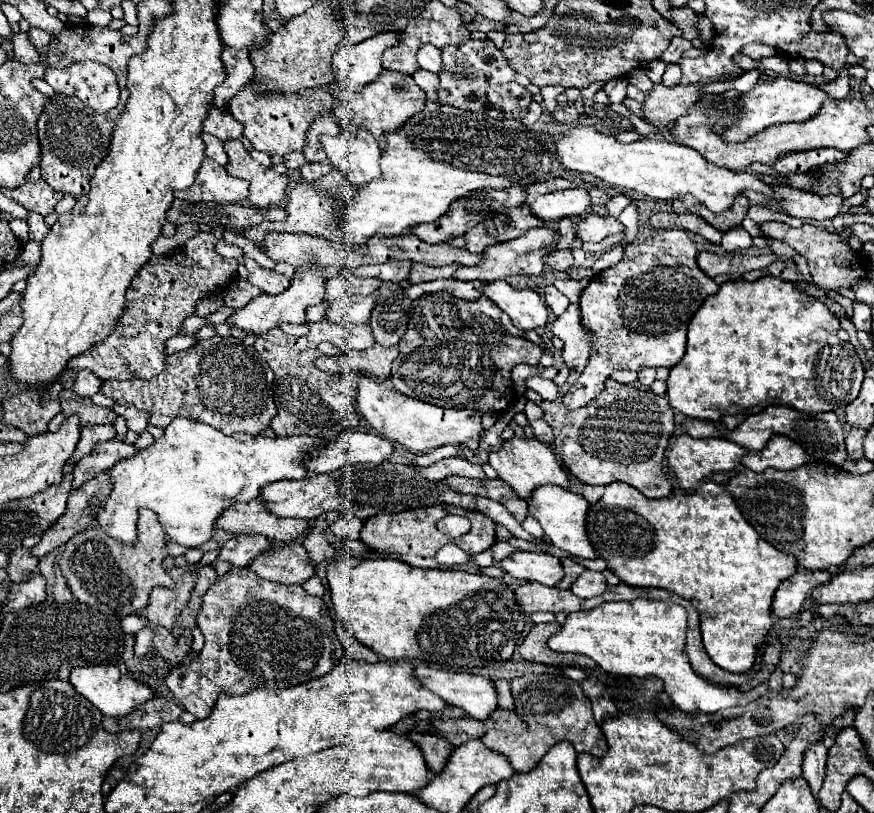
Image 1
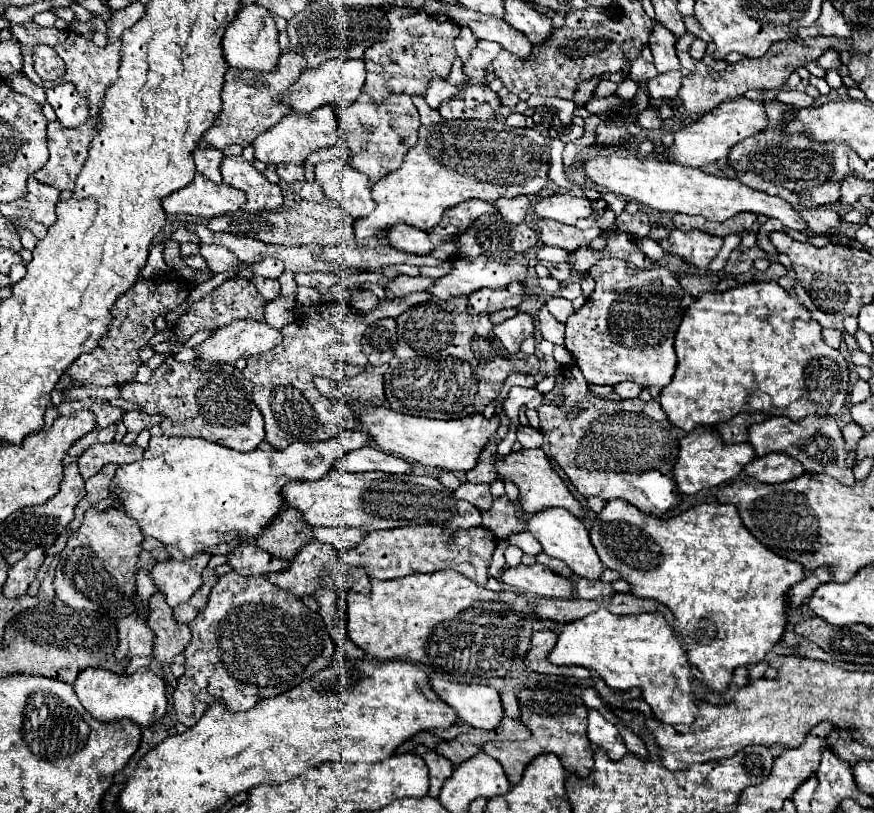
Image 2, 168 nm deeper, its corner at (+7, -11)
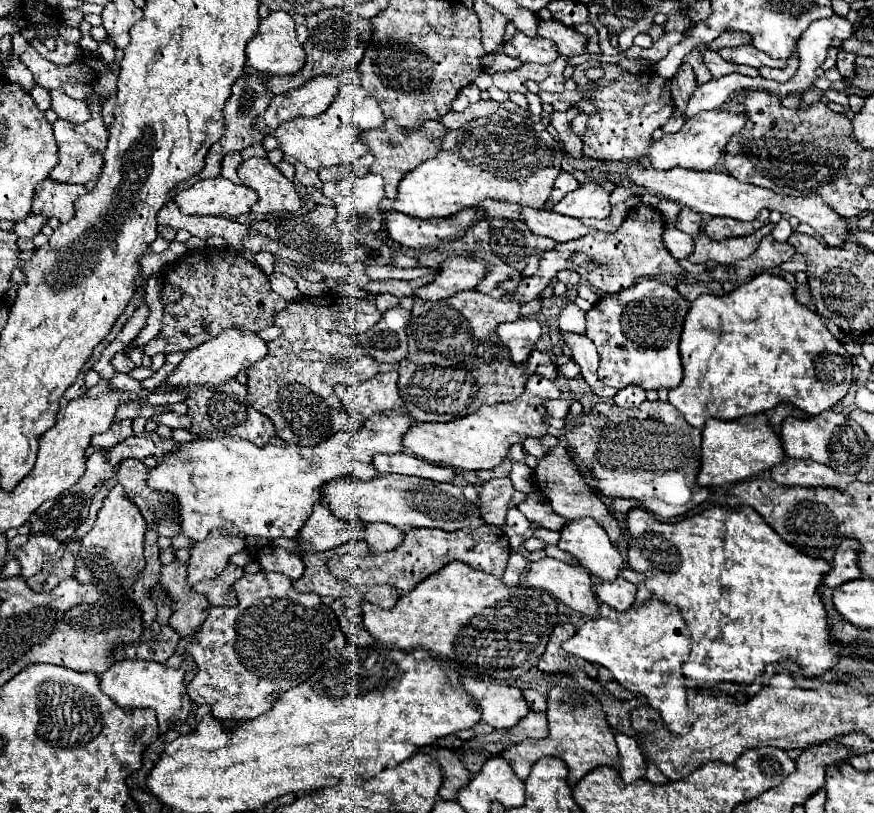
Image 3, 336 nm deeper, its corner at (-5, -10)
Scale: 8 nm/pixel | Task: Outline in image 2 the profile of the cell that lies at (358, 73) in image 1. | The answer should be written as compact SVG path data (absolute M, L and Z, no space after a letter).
M331 59L329 63L323 63L317 69L307 69L301 73L299 81L289 87L289 91L281 97L281 101L301 113L313 111L329 103L339 105L339 107L351 105L363 93L363 85L359 85L359 77L365 73L363 65L365 65L363 59L357 59L357 61L355 59Z

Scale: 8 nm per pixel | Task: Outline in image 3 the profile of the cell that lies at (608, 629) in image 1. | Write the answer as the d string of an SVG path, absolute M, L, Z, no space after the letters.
M651 598L643 606L631 606L625 612L611 610L607 618L587 620L573 638L563 642L563 650L591 664L605 666L625 690L643 694L661 714L671 734L689 732L691 720L685 702L685 678L681 674L689 654L689 628L675 606Z

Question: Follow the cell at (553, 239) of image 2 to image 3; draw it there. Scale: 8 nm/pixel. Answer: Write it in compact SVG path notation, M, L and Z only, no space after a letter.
M521 208L521 220L527 224L527 228L533 234L547 236L555 242L569 242L575 238L581 238L589 234L593 228L585 226L577 218L561 216L553 210L533 210L533 208Z

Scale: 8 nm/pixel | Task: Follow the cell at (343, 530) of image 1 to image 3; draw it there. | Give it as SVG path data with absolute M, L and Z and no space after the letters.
M367 524L365 542L371 546L373 554L389 552L403 542L403 532L389 524Z

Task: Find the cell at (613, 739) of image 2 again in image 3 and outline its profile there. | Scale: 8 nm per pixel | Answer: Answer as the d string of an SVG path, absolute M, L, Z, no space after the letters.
M615 734L615 742L619 748L619 760L621 760L621 780L625 784L633 784L635 780L645 778L647 764L641 756L641 750L637 748L637 742L631 736Z

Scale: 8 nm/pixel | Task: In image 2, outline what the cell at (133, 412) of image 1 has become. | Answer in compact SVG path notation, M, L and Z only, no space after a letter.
M125 411L123 413L123 423L127 427L127 431L143 431L143 429L149 429L153 425L159 425L161 423L161 417L153 417L153 415L145 415L145 413L139 413L139 411Z

